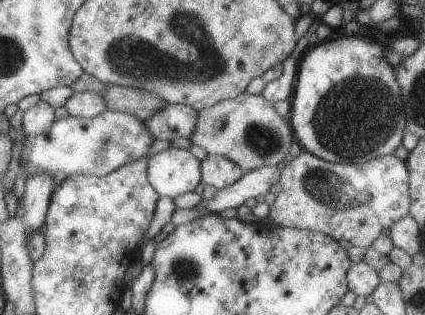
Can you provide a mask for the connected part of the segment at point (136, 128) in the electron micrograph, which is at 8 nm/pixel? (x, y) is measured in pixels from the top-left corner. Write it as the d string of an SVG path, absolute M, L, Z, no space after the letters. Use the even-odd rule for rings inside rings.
M106 111L94 118L66 116L54 120L44 134L25 135L19 156L19 168L26 176L62 172L64 176L88 174L104 176L129 162L147 158L154 141L144 122L128 112Z

